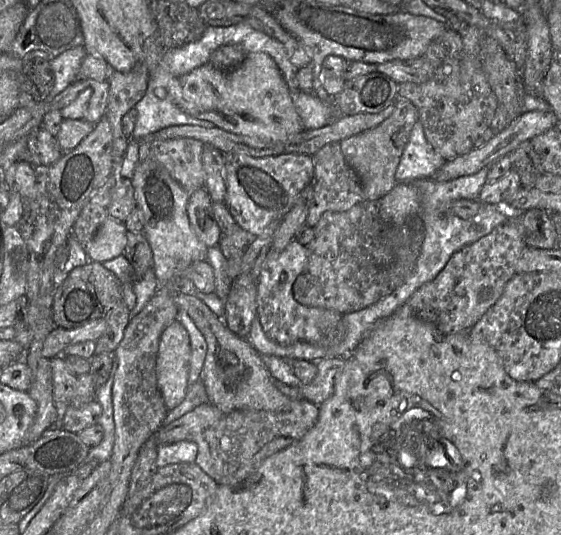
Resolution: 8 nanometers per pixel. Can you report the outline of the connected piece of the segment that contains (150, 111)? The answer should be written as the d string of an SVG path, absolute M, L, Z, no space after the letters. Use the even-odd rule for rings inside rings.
M152 80L148 81L146 93L135 108L137 119L131 139L147 139L150 134L169 126L215 127L212 122L197 119L182 111L173 103L164 88L154 87Z

